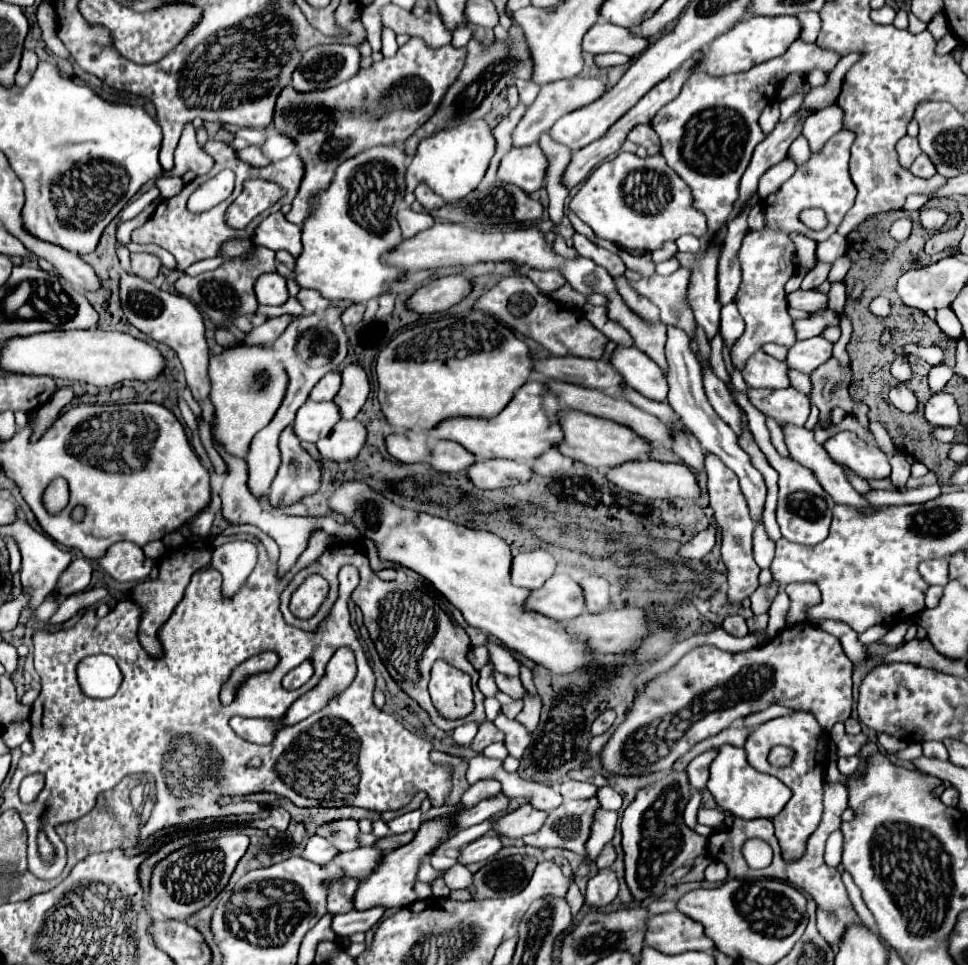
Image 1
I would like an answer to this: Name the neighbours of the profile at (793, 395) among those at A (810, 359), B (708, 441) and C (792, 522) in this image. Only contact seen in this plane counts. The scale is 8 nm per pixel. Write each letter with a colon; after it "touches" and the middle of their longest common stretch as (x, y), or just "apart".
A: apart
B: apart
C: touches (755, 406)

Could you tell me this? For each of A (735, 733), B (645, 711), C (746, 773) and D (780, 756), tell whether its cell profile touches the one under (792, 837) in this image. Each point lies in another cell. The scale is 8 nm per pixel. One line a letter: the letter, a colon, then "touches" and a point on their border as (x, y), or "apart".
A: touches (746, 738)
B: touches (813, 717)
C: touches (771, 775)
D: touches (782, 746)

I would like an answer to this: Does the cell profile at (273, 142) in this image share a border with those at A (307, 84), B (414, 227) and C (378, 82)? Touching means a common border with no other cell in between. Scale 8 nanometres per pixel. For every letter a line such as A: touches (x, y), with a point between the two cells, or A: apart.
A: apart
B: apart
C: touches (287, 135)

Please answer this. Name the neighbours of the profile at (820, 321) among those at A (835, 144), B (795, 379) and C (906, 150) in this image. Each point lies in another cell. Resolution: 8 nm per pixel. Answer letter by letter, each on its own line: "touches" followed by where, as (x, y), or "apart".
A: touches (794, 330)
B: apart
C: apart

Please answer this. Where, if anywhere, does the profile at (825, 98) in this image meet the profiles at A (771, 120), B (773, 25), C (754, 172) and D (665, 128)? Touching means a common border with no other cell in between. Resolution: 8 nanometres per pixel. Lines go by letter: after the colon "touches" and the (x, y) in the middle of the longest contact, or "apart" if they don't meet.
A: apart
B: apart
C: touches (808, 108)
D: touches (835, 65)

